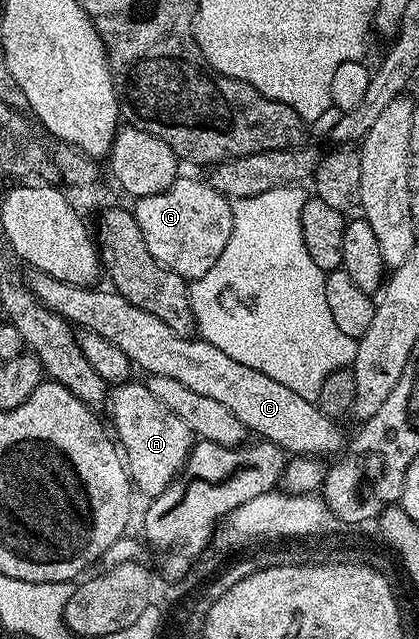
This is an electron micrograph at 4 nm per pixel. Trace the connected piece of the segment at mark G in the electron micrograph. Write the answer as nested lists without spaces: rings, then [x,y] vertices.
[[[186,174],[179,175],[177,180],[160,194],[148,194],[137,197],[133,201],[132,211],[136,218],[136,226],[140,226],[140,234],[144,234],[144,243],[148,245],[148,254],[156,258],[168,270],[180,274],[188,282],[193,282],[208,274],[220,258],[224,246],[228,246],[228,234],[232,232],[231,201],[219,194],[205,179],[193,180]]]

